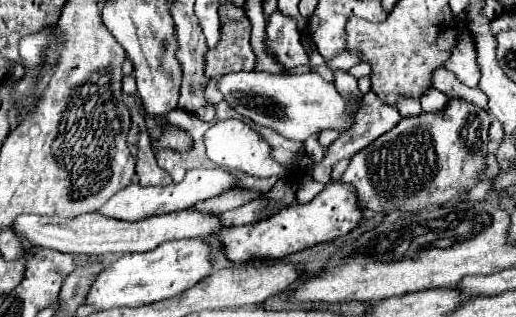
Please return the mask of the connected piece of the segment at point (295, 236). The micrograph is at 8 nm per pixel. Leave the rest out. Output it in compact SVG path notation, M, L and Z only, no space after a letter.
M329 182L325 186L325 192L313 198L309 204L293 202L291 206L277 212L277 216L247 226L223 228L223 232L215 232L215 238L221 244L225 258L233 264L245 264L251 260L277 260L315 244L345 236L361 222L361 218L363 212L357 208L355 190L345 182Z

